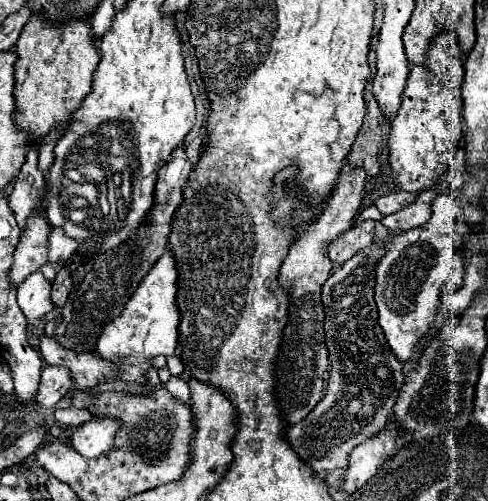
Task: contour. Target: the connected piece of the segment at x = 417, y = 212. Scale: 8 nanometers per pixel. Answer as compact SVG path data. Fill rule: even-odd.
M425 190L423 194L419 192L415 202L407 204L407 208L401 208L391 216L385 216L381 222L391 230L409 230L421 226L431 218L431 202L435 196L437 194L433 190Z

